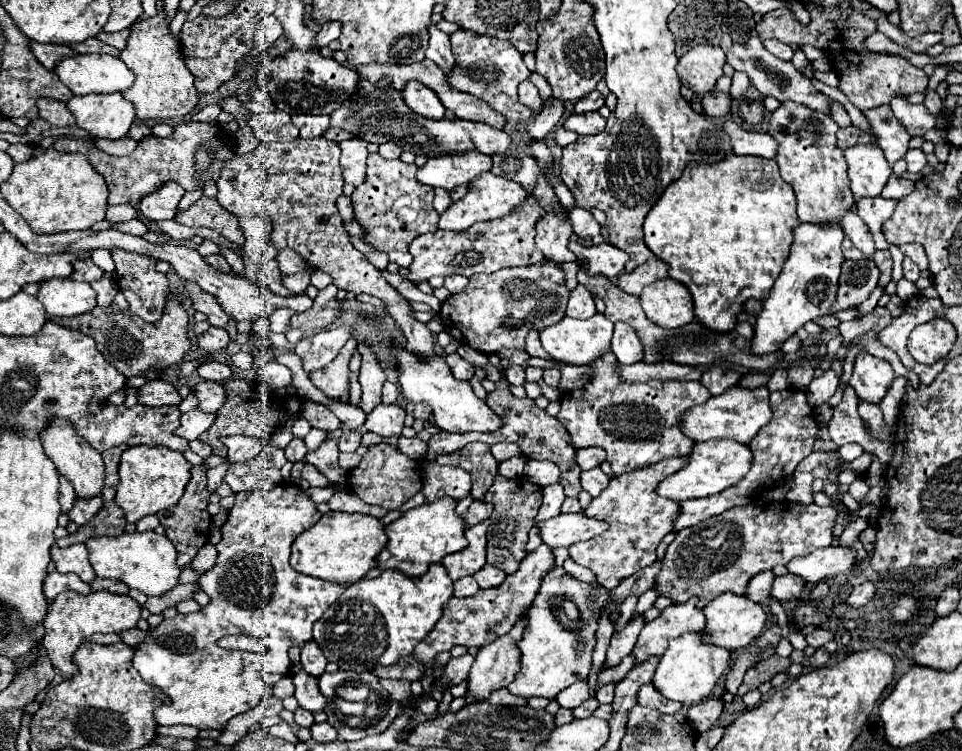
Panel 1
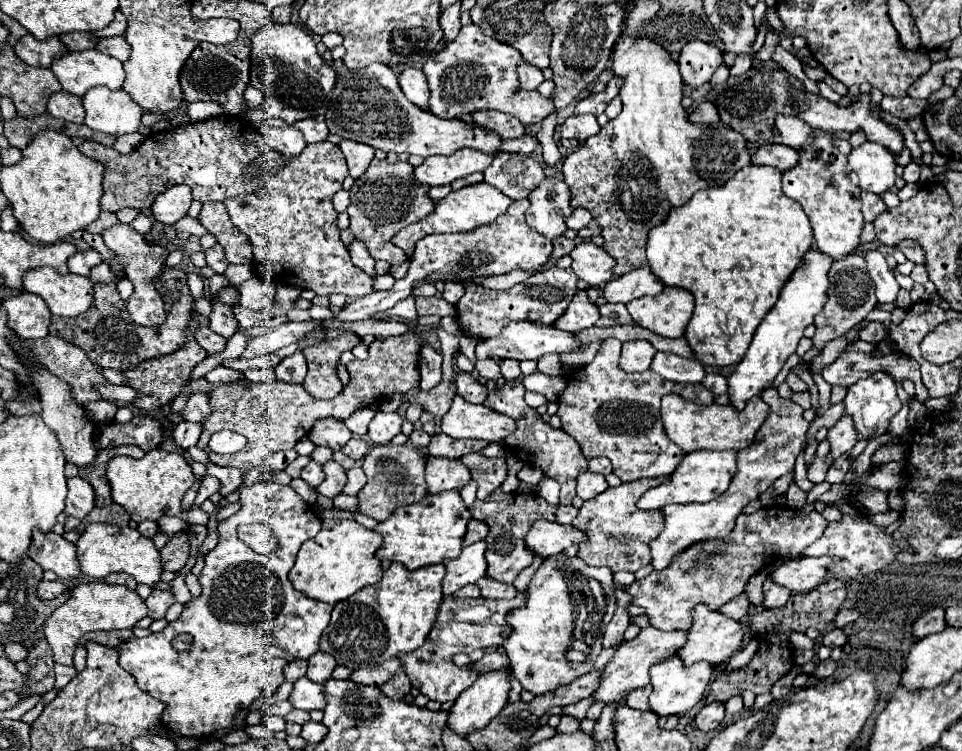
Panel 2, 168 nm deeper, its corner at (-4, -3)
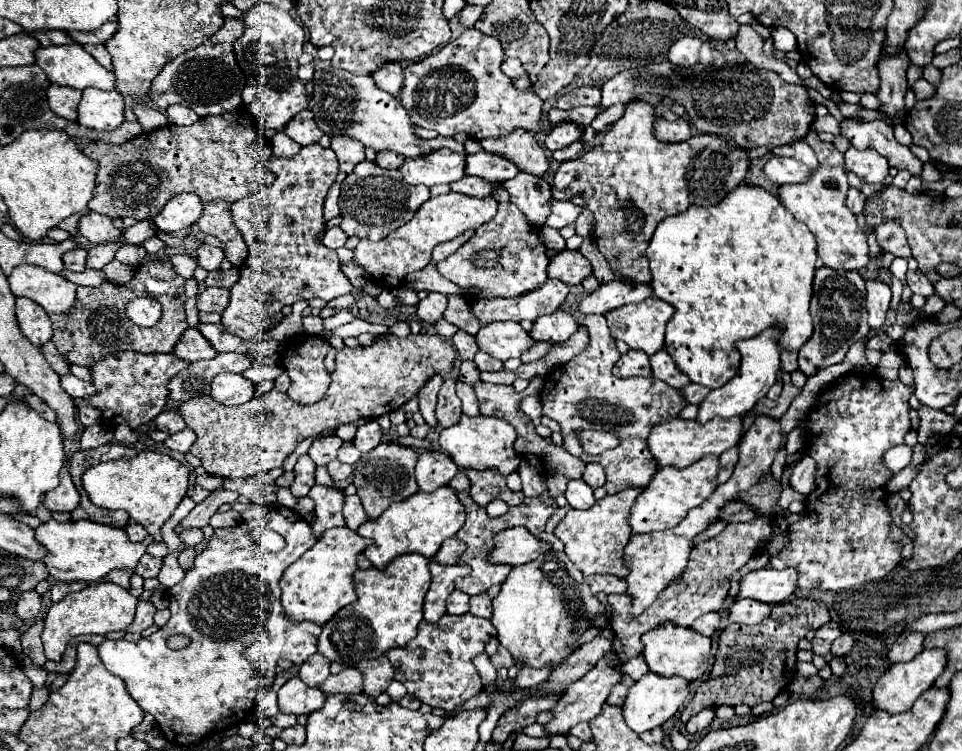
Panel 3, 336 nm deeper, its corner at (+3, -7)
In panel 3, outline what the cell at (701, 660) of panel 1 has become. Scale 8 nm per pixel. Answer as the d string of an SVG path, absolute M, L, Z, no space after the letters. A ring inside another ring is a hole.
M648 672L638 682L634 682L634 686L630 688L630 692L628 692L628 696L626 696L624 704L622 704L624 722L636 734L650 732L652 728L658 728L666 720L670 720L678 712L678 708L684 704L686 696L688 696L688 682L686 680L662 678L662 676L656 676L656 674Z

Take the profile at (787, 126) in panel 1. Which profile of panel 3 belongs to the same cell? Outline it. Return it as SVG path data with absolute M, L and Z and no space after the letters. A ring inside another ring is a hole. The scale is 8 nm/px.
M822 164L814 170L812 178L804 184L784 184L780 186L780 200L786 210L798 220L808 226L808 230L816 236L818 242L818 256L824 266L834 270L856 270L868 266L870 262L870 248L864 230L858 226L854 214L846 208L846 192L848 192L848 178L842 166L828 166Z

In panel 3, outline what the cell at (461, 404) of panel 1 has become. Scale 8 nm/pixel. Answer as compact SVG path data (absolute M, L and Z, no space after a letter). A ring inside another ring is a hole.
M462 416L460 424L454 424L452 428L446 428L440 432L440 448L456 462L458 468L474 468L474 470L496 470L502 476L508 476L516 472L520 464L520 456L514 450L516 432L514 428L500 420L490 416Z

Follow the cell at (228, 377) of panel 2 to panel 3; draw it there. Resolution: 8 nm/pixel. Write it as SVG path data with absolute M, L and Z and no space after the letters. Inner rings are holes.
M220 374L212 380L210 396L226 406L244 404L254 396L254 386L242 374Z

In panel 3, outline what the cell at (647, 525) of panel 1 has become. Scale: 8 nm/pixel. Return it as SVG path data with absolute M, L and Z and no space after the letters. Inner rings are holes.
M628 488L616 496L604 496L588 510L570 510L554 528L554 534L564 542L566 556L584 576L614 574L618 578L624 578L628 574L628 568L624 568L622 562L622 554L632 534L632 528L628 524L630 508L640 492L642 490L638 488Z

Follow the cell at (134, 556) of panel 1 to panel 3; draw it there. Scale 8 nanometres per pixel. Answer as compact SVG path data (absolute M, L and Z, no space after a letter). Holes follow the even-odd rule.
M50 518L48 522L42 522L34 532L36 540L46 550L42 562L46 564L50 576L58 582L96 582L114 568L136 568L140 556L146 552L146 546L154 540L150 538L134 544L126 538L124 530L88 520L56 522L54 518Z

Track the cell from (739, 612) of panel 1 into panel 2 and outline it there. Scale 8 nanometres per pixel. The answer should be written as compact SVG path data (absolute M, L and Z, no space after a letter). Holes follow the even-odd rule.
M699 604L693 610L693 626L691 626L689 638L687 638L685 646L677 654L681 656L681 660L685 664L693 664L693 662L699 662L699 660L707 660L713 666L717 666L717 664L727 662L735 652L741 650L741 644L743 644L745 634L747 634L747 628L739 620L733 620L727 614L719 612L719 610L711 610L709 606Z

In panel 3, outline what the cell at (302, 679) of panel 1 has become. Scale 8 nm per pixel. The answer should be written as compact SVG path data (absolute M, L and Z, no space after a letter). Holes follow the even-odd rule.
M298 676L290 678L280 690L278 690L278 708L284 714L310 714L324 706L326 696L318 688L306 686Z

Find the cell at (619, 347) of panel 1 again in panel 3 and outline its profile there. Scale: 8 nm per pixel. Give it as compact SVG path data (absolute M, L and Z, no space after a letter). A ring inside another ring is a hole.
M630 350L628 354L624 354L624 356L616 362L612 374L618 376L618 378L630 378L630 376L652 376L648 356L646 356L644 352Z

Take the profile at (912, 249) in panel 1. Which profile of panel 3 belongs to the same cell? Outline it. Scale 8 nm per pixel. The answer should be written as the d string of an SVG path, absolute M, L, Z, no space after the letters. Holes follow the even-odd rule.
M884 220L884 224L880 224L874 230L874 234L876 234L880 248L884 248L886 252L892 252L894 256L902 256L902 258L912 256L910 246L906 242L906 234L898 220Z

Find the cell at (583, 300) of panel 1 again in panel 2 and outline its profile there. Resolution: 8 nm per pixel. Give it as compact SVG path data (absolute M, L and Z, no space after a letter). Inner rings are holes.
M579 290L573 296L573 300L571 300L567 312L563 314L563 318L559 318L557 324L553 324L553 326L569 330L569 332L579 332L579 330L595 326L597 320L599 320L597 306L587 298L585 290Z

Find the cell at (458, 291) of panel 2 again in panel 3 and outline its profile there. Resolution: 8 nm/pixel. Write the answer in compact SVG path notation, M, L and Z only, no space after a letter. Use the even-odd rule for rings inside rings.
M430 292L424 300L418 302L416 314L418 314L420 320L424 320L424 322L428 322L428 324L434 324L436 320L442 318L442 314L444 314L444 310L446 310L446 304L448 304L448 300L446 300L444 294Z

